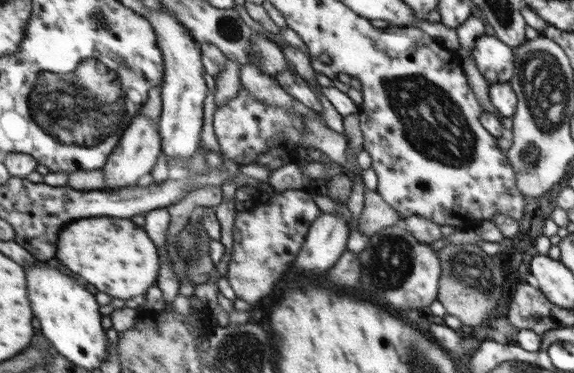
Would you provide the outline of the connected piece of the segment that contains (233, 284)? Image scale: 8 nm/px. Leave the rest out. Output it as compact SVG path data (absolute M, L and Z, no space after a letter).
M305 189L278 192L269 203L258 202L247 211L235 214L225 278L236 299L252 305L274 290L276 282L295 260L300 244L306 240L306 228L310 228L319 215L319 208Z

